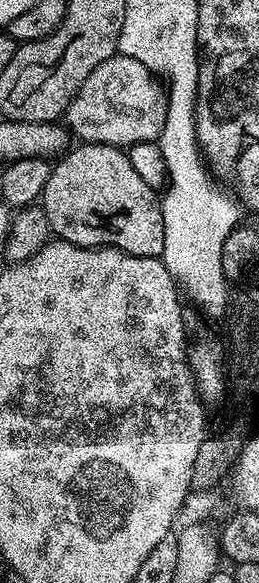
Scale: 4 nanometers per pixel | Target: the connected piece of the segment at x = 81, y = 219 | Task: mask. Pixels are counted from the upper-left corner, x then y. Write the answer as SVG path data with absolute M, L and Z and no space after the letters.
M79 143L67 149L51 165L51 174L41 196L41 208L51 225L52 234L58 240L83 245L86 249L110 245L113 249L120 249L138 257L163 256L165 223L160 198L156 190L151 189L149 183L145 183L145 179L137 175L137 171L133 171L133 163L129 163L122 148L98 143Z

